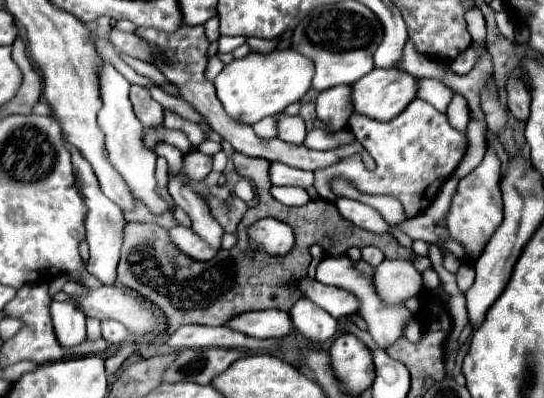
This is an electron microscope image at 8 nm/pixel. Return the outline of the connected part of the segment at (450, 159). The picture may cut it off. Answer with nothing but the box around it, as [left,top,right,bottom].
[314,99,466,219]

